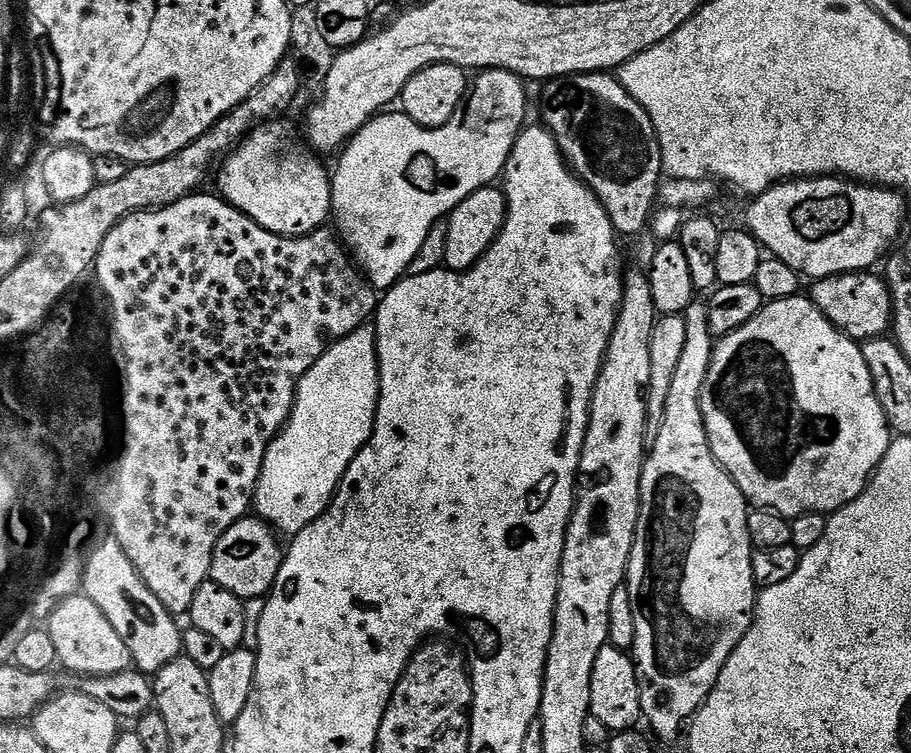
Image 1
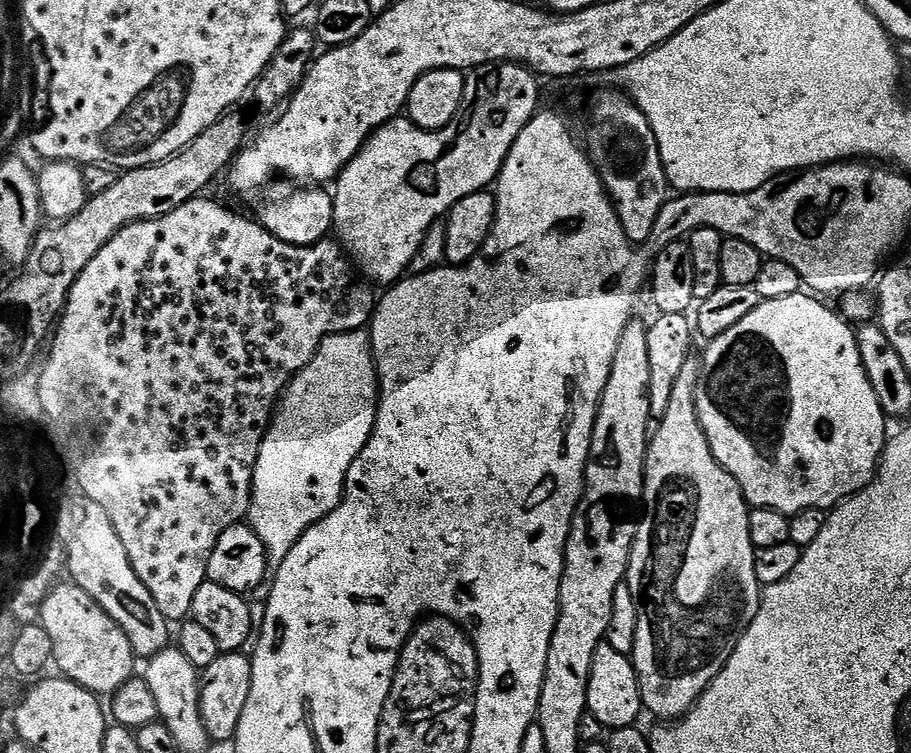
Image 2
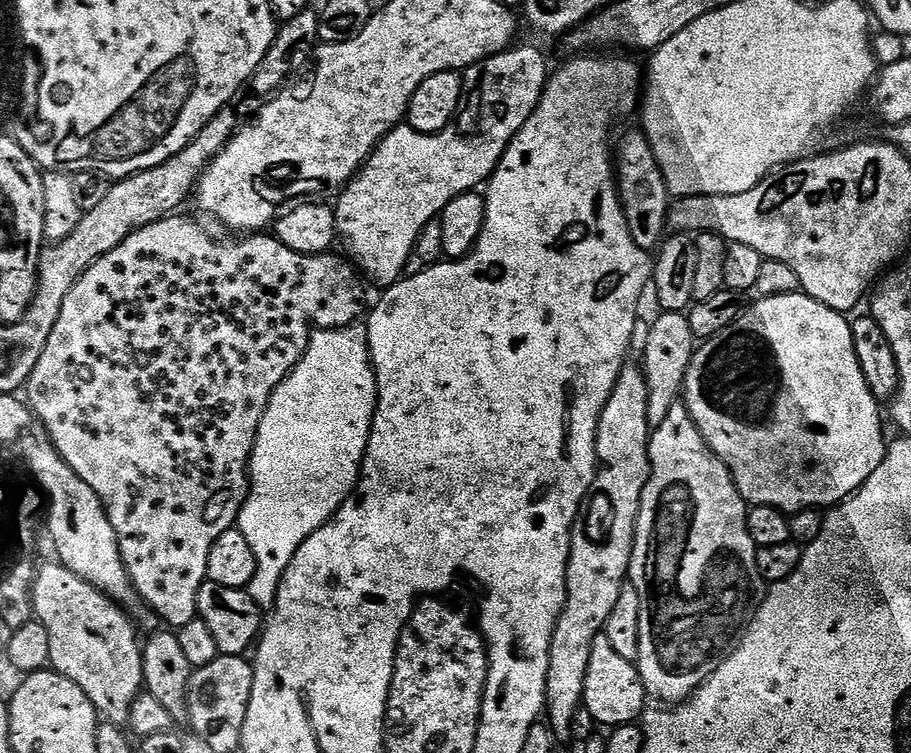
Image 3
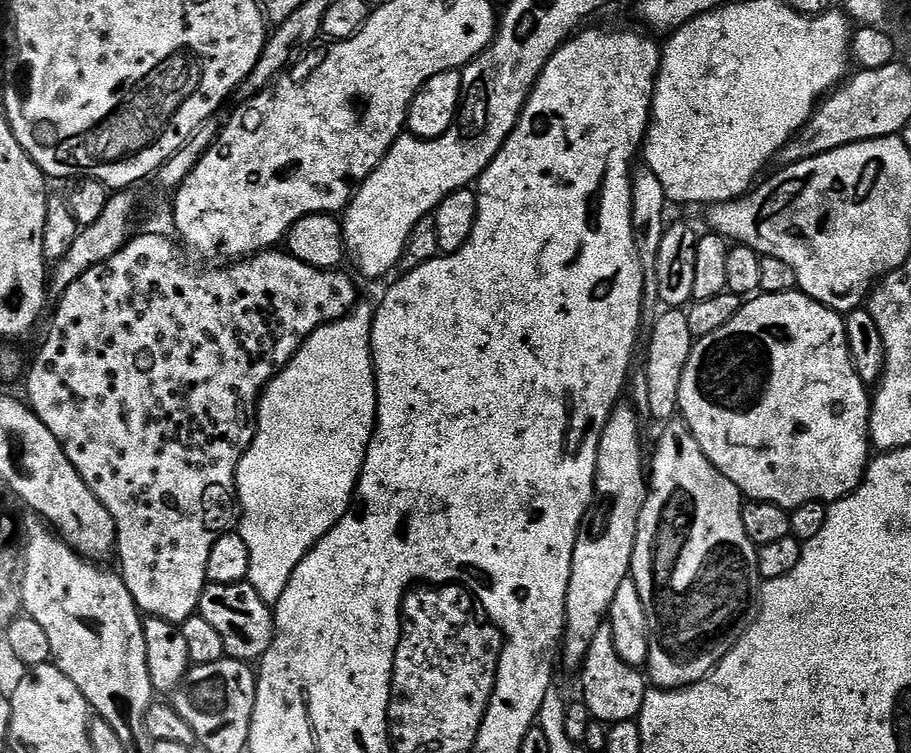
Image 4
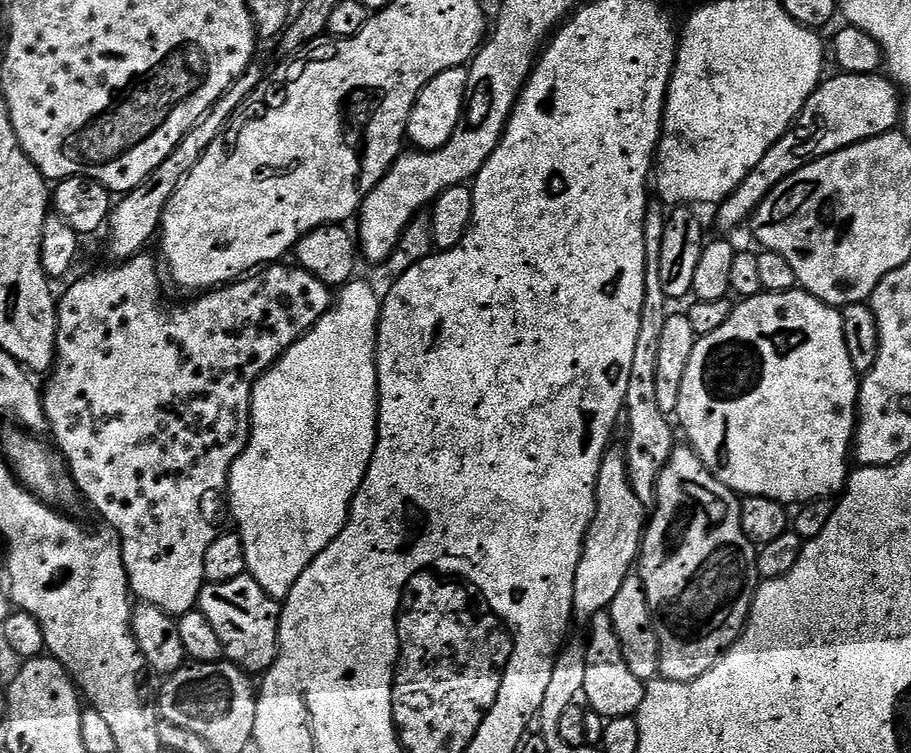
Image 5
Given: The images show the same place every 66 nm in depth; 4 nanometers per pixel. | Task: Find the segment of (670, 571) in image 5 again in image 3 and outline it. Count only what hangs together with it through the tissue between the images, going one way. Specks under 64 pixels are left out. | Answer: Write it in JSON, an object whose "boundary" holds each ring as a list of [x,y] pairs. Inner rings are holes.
{"boundary":[[[677,402],[674,406],[670,406],[670,414],[666,414],[662,426],[651,429],[648,457],[652,463],[652,472],[648,476],[646,490],[642,490],[642,502],[640,503],[640,513],[636,519],[636,541],[632,547],[632,567],[630,569],[630,583],[634,586],[634,590],[638,590],[638,630],[640,631],[638,667],[645,693],[651,699],[652,696],[656,699],[653,701],[672,706],[681,700],[688,699],[699,688],[700,683],[706,678],[710,678],[714,674],[714,670],[718,670],[718,666],[722,666],[722,662],[734,651],[744,629],[748,627],[749,620],[752,619],[756,609],[760,607],[762,581],[758,574],[758,562],[756,561],[757,546],[750,538],[748,529],[749,505],[742,498],[736,483],[732,481],[730,470],[712,453],[712,447],[704,441],[704,435],[698,430],[687,404]]]}

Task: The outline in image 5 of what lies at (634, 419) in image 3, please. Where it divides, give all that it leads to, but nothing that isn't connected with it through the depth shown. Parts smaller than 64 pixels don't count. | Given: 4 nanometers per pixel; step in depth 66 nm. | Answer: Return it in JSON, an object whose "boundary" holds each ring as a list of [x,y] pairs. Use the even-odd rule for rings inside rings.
{"boundary":[[[609,450],[605,452],[598,470],[596,513],[584,536],[582,558],[574,574],[572,610],[579,619],[581,616],[584,622],[591,621],[592,617],[605,611],[614,602],[614,594],[618,594],[622,582],[633,575],[645,527],[646,507],[631,488],[625,453]]]}

